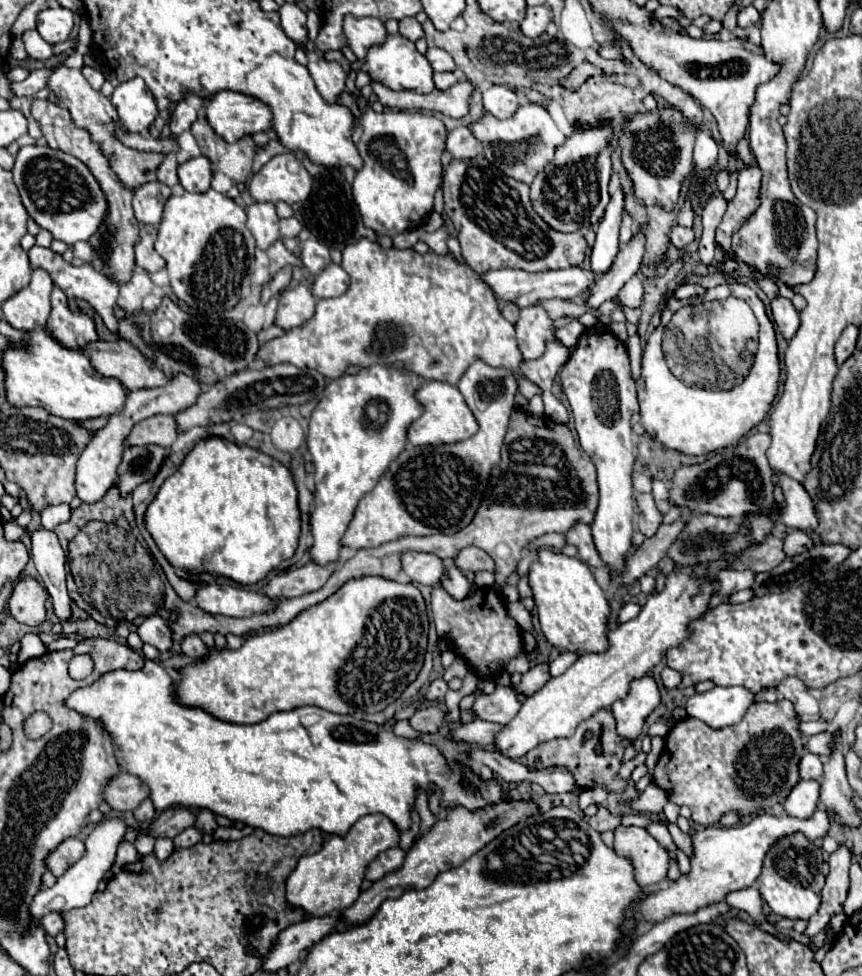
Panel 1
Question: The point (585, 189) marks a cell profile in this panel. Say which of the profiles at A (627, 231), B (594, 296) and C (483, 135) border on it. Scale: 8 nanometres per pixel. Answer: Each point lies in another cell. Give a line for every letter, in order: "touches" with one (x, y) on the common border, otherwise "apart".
A: apart
B: apart
C: touches (549, 162)

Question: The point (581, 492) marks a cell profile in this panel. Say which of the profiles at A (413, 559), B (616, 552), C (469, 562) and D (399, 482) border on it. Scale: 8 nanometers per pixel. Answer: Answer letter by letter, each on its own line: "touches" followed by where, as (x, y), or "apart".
A: touches (419, 551)
B: touches (597, 484)
C: touches (482, 550)
D: touches (474, 513)

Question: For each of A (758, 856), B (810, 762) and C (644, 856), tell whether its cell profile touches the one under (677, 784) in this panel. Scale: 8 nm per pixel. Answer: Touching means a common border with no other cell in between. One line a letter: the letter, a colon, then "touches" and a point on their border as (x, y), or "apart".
A: touches (706, 825)
B: touches (799, 764)
C: apart

